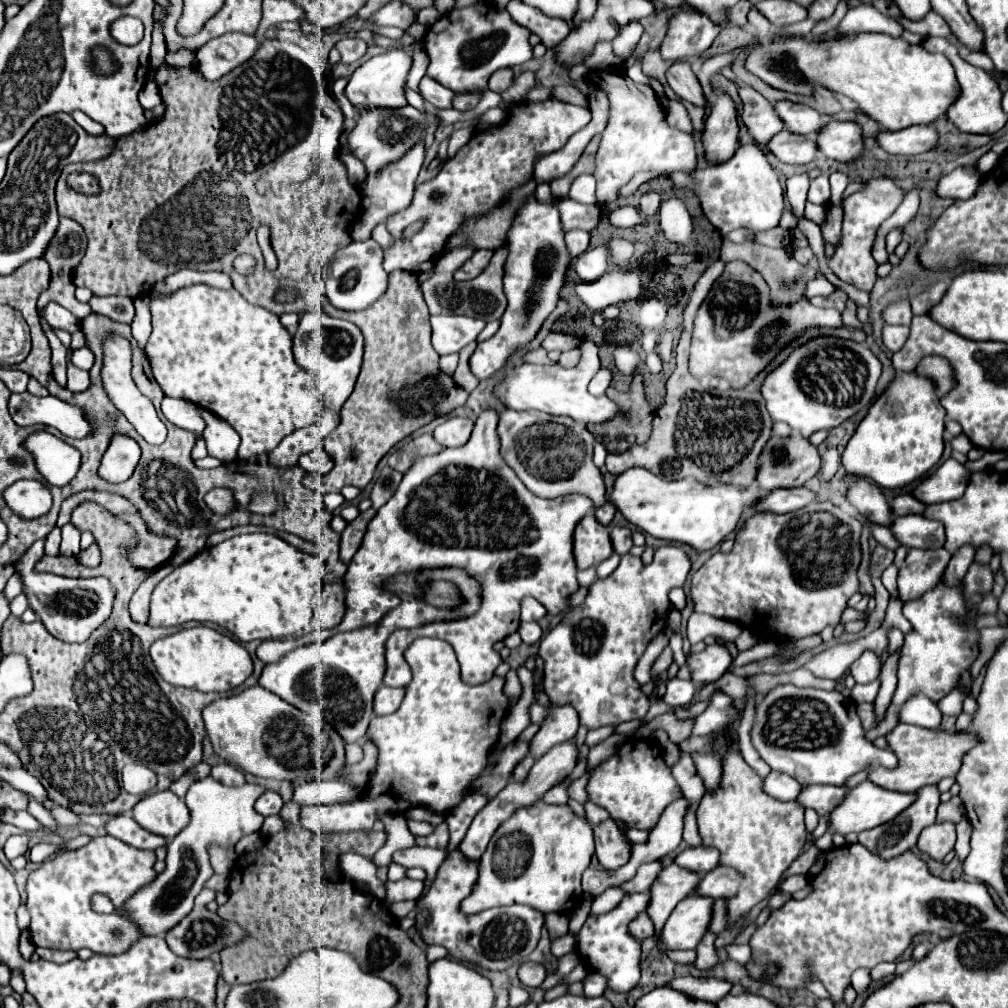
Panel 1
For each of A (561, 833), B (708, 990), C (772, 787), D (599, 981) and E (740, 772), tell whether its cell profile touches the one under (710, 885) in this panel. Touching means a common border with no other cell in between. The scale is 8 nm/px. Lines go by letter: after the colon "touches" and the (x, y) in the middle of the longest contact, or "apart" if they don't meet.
A: apart
B: apart
C: apart
D: apart
E: touches (739, 880)

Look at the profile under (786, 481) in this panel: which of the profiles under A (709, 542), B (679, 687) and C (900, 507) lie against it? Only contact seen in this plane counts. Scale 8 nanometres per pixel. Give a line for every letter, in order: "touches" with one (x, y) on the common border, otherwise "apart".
A: touches (761, 487)
B: apart
C: apart

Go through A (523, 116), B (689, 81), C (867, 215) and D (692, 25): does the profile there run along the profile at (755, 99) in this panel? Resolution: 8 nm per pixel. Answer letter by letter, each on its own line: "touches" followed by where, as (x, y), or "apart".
A: apart
B: apart
C: apart
D: apart

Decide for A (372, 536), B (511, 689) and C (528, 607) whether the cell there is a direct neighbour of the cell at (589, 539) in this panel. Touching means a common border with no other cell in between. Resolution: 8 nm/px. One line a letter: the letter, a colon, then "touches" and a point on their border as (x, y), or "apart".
A: touches (573, 539)
B: apart
C: apart

